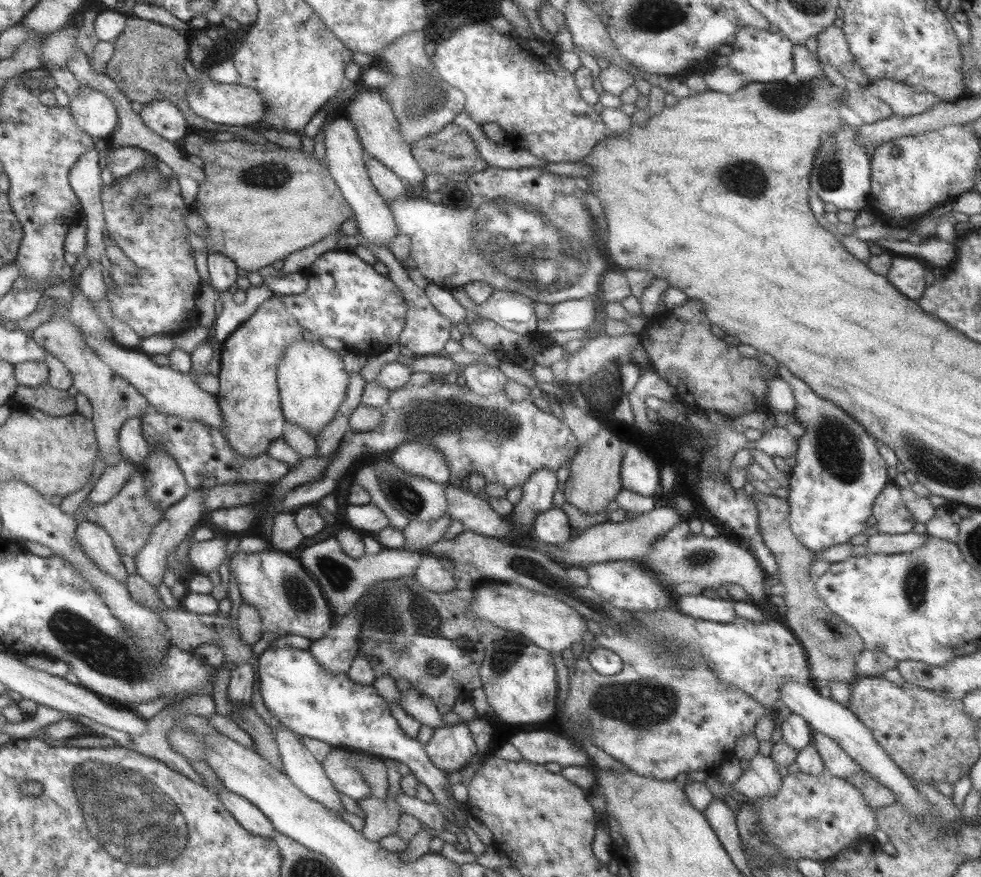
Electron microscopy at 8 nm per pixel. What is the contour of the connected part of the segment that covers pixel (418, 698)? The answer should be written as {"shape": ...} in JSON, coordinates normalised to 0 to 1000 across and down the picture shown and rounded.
{"shape":[[[418,783],[413,789],[407,788],[408,807],[419,819],[426,821],[429,827],[435,827],[442,831],[454,827],[451,823],[451,814],[445,810],[439,796]]]}

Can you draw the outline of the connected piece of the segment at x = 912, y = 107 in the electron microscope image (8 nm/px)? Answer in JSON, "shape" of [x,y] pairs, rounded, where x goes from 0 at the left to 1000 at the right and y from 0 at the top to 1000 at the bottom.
{"shape":[[[896,89],[888,95],[894,100],[894,111],[908,122],[912,132],[932,132],[959,115],[951,106],[915,95],[910,89]]]}

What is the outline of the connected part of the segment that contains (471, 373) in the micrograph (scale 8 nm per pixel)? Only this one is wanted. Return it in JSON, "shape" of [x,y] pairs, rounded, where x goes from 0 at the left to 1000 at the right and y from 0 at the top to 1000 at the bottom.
{"shape":[[[492,414],[474,416],[470,425],[474,431],[474,440],[486,450],[505,449],[514,445],[519,432],[507,418],[498,418]]]}

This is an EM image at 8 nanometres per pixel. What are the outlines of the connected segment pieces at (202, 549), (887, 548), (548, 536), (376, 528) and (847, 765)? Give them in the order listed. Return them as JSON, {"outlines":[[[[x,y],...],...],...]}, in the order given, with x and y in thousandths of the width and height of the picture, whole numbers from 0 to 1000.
{"outlines":[[[[219,611],[208,618],[197,617],[193,623],[193,644],[201,648],[207,655],[221,651],[229,636],[229,611]]],[[[928,605],[918,610],[904,610],[902,608],[890,609],[885,611],[882,623],[884,631],[890,632],[910,632],[917,629],[927,629],[943,619],[945,609],[935,610]]],[[[563,578],[545,588],[541,611],[547,617],[570,624],[582,615],[580,593],[570,578]]],[[[379,574],[367,577],[354,576],[352,591],[357,602],[371,609],[383,609],[396,600],[396,591]]],[[[828,835],[828,847],[835,859],[842,879],[850,886],[863,887],[870,883],[883,883],[870,865],[859,856],[845,839]]]]}

